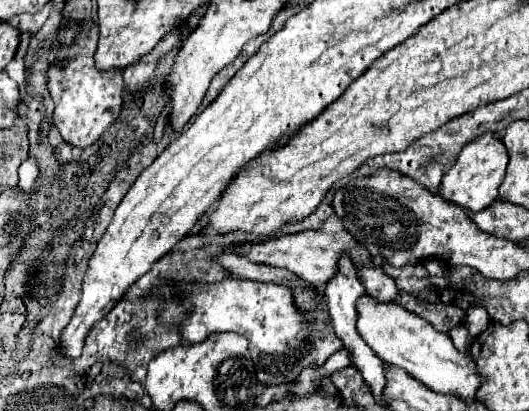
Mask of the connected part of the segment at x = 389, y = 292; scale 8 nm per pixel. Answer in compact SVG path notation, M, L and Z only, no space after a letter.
M359 268L359 274L361 274L361 282L365 284L367 292L375 298L375 300L381 300L383 304L385 302L393 302L395 296L397 296L397 286L395 286L395 280L389 278L381 268Z

